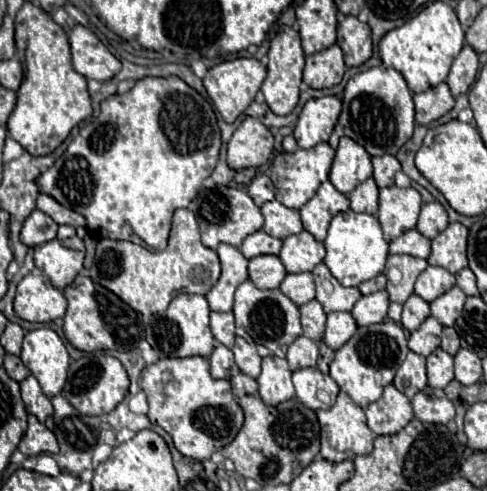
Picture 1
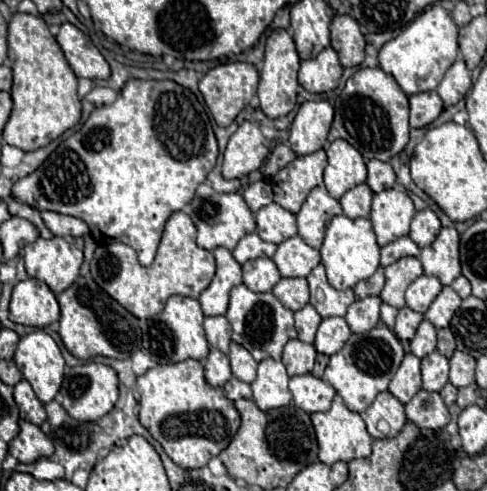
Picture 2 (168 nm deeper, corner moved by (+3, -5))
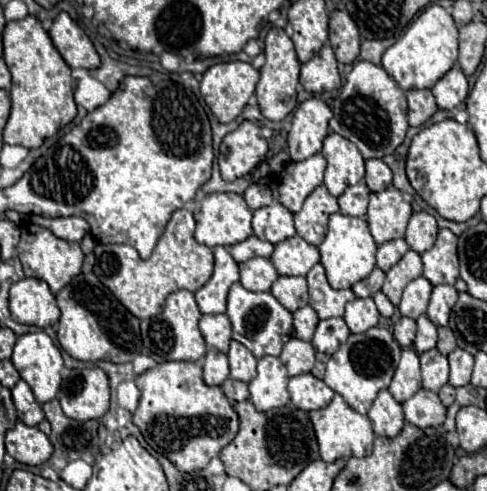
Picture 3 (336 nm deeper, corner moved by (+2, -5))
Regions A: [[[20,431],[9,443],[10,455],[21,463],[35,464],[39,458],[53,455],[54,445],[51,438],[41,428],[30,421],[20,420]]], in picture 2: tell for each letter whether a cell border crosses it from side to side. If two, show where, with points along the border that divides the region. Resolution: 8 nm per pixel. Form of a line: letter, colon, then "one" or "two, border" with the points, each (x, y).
A: one

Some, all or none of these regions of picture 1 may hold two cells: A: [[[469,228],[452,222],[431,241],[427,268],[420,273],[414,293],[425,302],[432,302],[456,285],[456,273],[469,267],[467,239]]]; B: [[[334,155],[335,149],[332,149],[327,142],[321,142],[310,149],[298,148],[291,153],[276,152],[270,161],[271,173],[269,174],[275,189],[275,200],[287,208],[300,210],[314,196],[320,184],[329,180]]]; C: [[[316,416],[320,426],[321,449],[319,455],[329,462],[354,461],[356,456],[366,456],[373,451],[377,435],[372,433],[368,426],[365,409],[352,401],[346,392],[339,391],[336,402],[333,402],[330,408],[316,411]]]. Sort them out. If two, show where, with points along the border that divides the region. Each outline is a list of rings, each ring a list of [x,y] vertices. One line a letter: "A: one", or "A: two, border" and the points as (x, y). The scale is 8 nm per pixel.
A: two, border (429, 265), (440, 265), (454, 275)
B: one
C: one

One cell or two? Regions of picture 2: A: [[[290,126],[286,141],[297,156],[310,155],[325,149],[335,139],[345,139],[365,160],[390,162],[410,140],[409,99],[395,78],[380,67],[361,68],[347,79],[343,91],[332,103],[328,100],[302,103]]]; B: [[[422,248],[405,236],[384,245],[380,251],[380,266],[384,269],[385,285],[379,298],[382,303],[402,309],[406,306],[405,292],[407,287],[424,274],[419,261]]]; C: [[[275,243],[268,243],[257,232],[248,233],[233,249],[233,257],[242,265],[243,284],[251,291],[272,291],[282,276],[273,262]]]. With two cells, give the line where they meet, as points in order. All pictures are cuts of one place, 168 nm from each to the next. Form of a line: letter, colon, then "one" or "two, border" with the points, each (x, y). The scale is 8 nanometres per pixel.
A: two, border (332, 102), (333, 120), (327, 133), (327, 140), (329, 142)
B: two, border (417, 258), (410, 255), (401, 256), (383, 268)
C: two, border (271, 258), (268, 256), (251, 258), (242, 266)

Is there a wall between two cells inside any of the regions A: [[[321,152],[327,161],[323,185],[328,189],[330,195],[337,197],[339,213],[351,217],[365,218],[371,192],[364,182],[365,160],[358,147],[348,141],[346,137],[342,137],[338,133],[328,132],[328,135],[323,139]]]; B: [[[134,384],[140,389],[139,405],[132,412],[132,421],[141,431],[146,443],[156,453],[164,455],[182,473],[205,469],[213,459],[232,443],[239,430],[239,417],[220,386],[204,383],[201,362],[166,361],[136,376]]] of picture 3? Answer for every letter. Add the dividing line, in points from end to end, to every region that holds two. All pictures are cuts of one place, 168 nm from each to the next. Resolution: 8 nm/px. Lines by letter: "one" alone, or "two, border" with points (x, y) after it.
A: two, border (363, 181), (350, 185), (337, 198)
B: one

